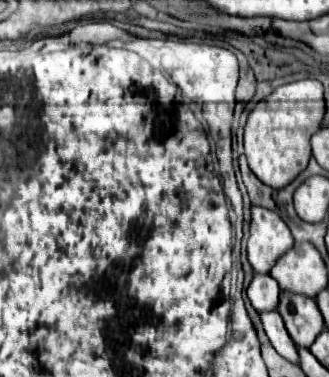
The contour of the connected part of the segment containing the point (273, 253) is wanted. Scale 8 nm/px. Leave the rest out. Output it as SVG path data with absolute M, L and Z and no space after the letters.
M252 207L248 261L256 273L270 273L276 261L294 245L288 225L274 213L262 207Z

